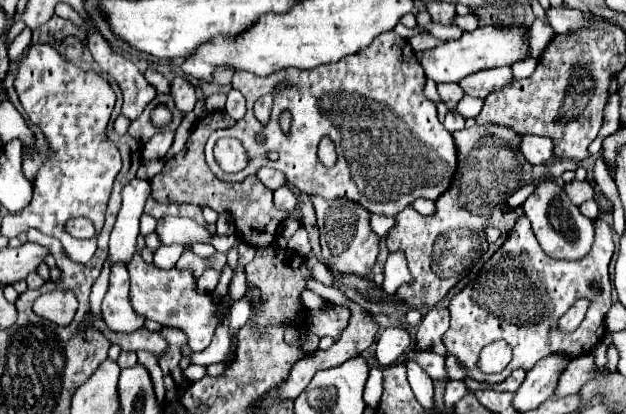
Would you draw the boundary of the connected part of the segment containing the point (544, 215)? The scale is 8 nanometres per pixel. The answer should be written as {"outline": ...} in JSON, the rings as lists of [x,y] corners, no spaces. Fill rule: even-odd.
{"outline":[[[542,182],[536,186],[536,192],[522,204],[526,218],[532,222],[532,230],[542,246],[542,250],[554,258],[554,260],[582,260],[590,250],[594,242],[594,222],[592,218],[586,218],[578,206],[574,206],[562,186],[556,186],[554,182]]]}

